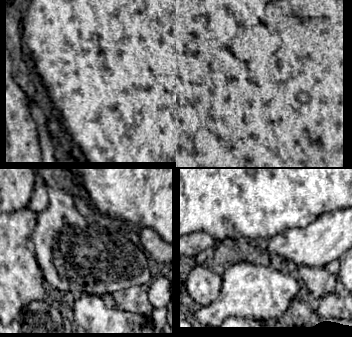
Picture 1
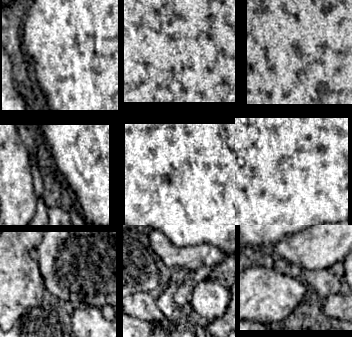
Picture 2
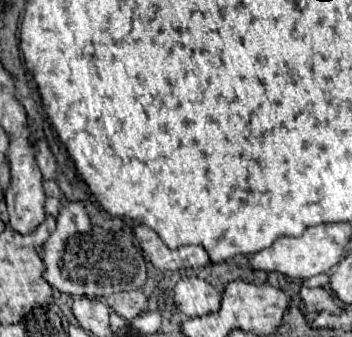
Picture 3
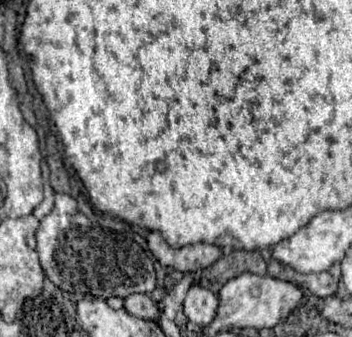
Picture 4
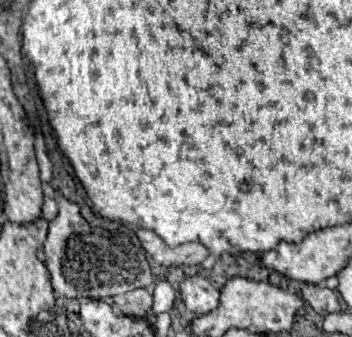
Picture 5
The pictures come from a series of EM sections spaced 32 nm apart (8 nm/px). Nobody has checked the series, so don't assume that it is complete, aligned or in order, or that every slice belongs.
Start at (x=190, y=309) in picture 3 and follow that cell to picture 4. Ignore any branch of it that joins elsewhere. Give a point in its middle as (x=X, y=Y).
(x=200, y=307)

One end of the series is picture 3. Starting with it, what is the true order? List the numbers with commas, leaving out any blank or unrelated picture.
3, 5, 1, 2, 4

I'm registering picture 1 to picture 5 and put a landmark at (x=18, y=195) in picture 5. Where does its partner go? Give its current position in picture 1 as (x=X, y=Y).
(x=8, y=184)

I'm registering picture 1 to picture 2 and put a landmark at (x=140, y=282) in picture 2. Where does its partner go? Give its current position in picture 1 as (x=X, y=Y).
(x=134, y=277)

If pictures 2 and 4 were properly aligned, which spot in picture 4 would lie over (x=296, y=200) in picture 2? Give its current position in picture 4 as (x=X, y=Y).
(x=301, y=189)

